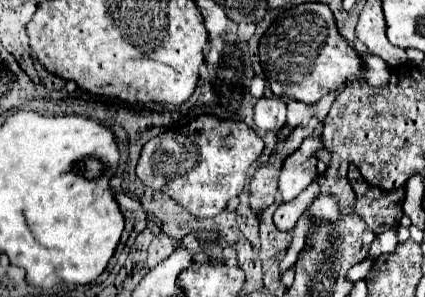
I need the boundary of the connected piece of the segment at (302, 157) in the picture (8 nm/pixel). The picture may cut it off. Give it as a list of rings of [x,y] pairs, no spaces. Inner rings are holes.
[[[310,135],[310,137],[306,137],[306,141],[302,141],[302,145],[296,149],[296,153],[286,157],[286,161],[282,163],[278,189],[280,189],[284,203],[294,199],[296,195],[300,195],[318,177],[318,169],[316,169],[316,163],[318,163],[316,151],[318,149],[324,149],[322,137]]]

